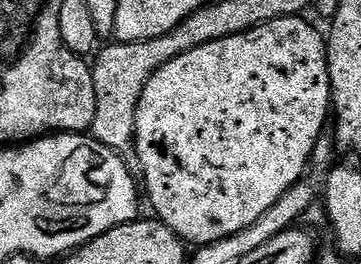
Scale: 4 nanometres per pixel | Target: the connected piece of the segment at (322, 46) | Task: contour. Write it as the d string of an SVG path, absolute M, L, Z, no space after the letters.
M304 16L275 19L271 23L263 23L249 33L240 33L224 37L218 41L207 43L203 47L195 47L159 67L155 75L143 87L143 95L139 99L137 112L137 144L135 157L141 160L141 169L145 172L143 189L149 192L149 201L153 204L156 220L162 221L182 241L193 247L215 243L216 240L227 239L244 228L251 227L257 219L271 211L271 207L283 199L283 195L294 184L306 176L305 168L310 168L315 151L316 141L326 132L325 120L331 117L333 88L329 82L329 46L324 32L321 33L305 21Z

